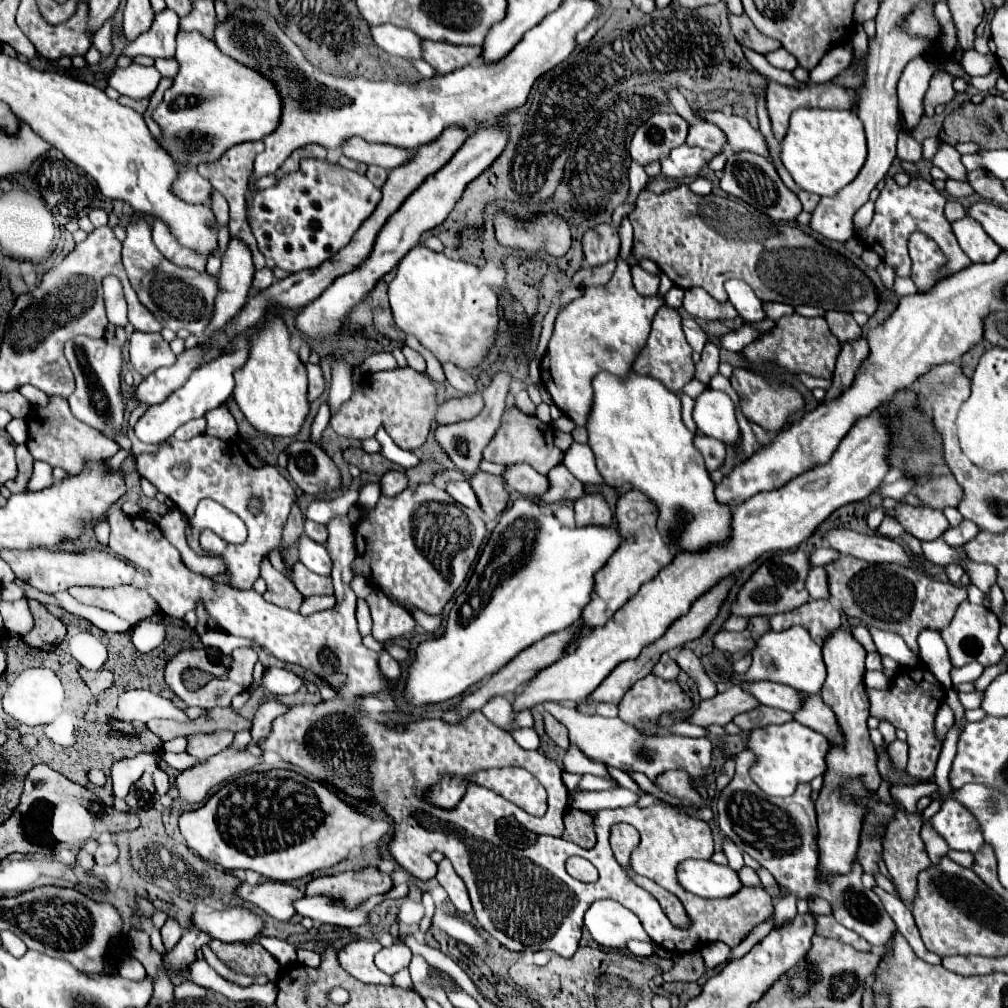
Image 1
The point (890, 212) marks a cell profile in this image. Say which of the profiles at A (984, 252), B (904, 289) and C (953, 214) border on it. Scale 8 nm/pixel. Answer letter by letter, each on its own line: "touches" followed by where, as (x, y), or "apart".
A: touches (959, 244)
B: touches (902, 276)
C: touches (944, 214)

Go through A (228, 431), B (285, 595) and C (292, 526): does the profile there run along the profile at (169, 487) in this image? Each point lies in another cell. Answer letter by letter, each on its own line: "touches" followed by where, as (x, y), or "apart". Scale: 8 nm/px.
A: touches (218, 436)
B: touches (260, 567)
C: touches (285, 525)

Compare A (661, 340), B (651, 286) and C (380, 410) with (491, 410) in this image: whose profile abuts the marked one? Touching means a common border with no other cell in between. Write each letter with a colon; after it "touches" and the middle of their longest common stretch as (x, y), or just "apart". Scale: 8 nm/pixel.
A: apart
B: apart
C: touches (470, 418)

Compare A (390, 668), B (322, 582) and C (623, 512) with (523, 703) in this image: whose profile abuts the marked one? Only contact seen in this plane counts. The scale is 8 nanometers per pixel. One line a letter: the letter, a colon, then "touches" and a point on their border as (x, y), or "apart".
A: apart
B: apart
C: touches (635, 593)

